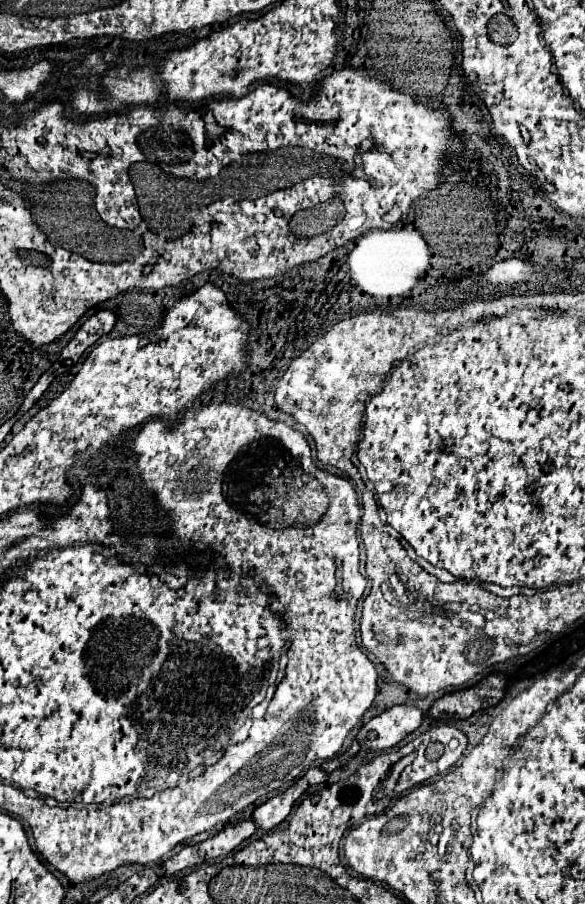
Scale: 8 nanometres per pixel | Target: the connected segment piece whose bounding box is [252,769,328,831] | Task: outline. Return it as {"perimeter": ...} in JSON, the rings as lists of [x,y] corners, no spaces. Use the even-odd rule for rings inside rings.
{"perimeter":[[[310,769],[306,771],[304,777],[300,777],[294,785],[290,785],[284,793],[268,799],[264,805],[260,805],[254,815],[252,815],[252,821],[256,823],[258,829],[272,829],[276,827],[278,823],[282,823],[288,813],[292,811],[292,805],[296,803],[296,799],[310,787],[310,785],[316,785],[316,783],[324,783],[326,781],[326,773],[320,771],[320,769]]]}

